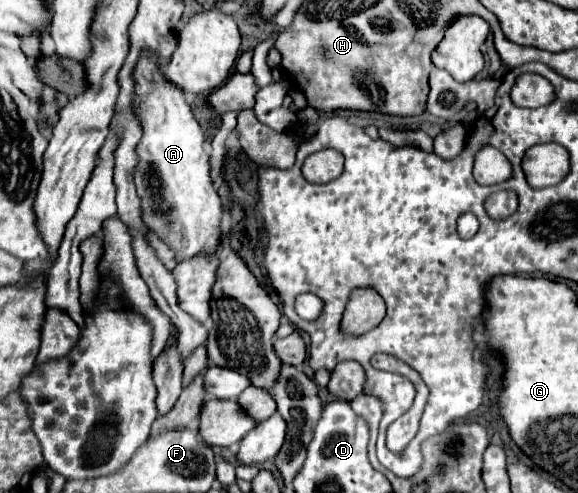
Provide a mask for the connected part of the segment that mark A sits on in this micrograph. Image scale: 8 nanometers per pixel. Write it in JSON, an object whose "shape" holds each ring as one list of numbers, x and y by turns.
{"shape":[[144,54,134,68,134,80,138,86,138,114,142,114,142,128,144,136,138,144,138,170,134,172,134,182,138,196,142,198,142,210,146,210,146,222,154,226,154,232,176,252,178,262,190,258,198,252,210,252,218,246,218,238,222,234,222,202,218,192,210,182,210,166,208,166,208,152,204,150,204,132,196,122,190,106,186,104,186,94,176,86,170,86,160,76,154,76,156,70,156,56]]}

